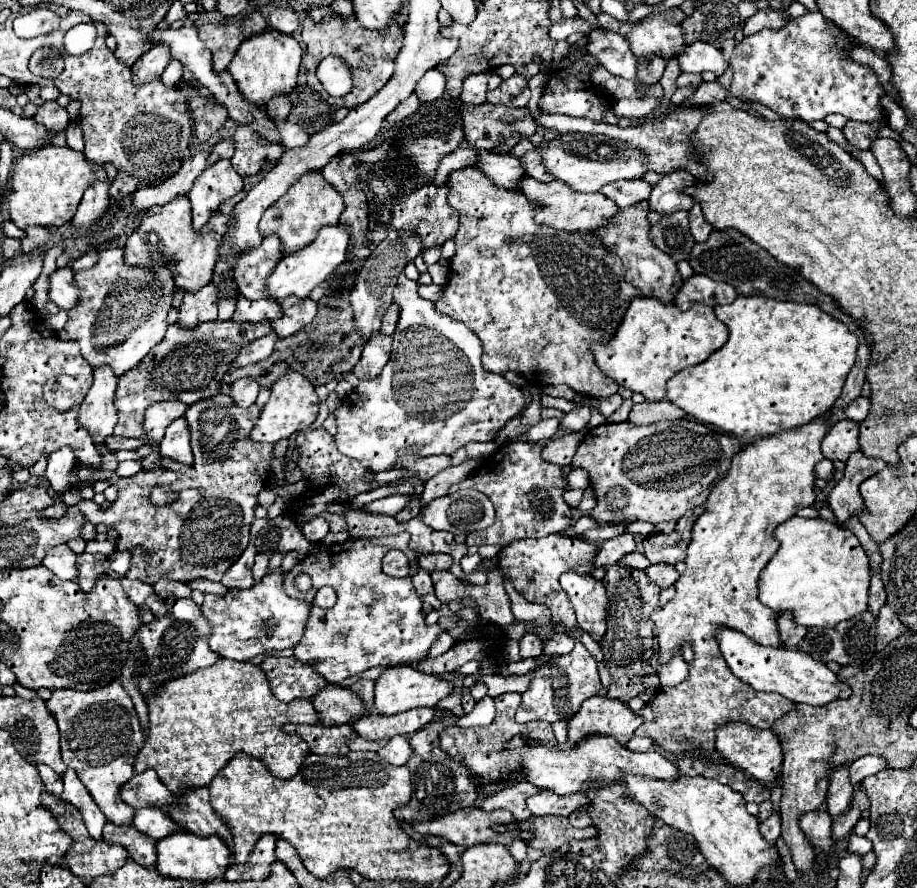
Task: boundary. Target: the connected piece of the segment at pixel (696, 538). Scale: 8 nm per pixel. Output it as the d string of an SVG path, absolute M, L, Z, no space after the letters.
M818 417L810 425L802 425L790 431L776 433L772 437L760 439L754 445L742 449L734 459L728 475L714 485L704 513L696 519L692 527L692 541L688 545L688 557L686 557L686 571L676 581L676 597L662 609L654 611L650 615L654 623L654 635L660 645L660 657L658 663L666 665L676 651L682 649L684 643L692 645L694 659L688 663L688 677L686 681L674 685L674 687L660 687L656 697L648 703L648 707L642 707L640 715L644 719L642 727L634 733L636 737L650 737L656 747L662 751L684 755L690 751L698 751L704 755L712 755L714 749L714 731L726 723L742 721L748 725L754 725L758 729L770 729L776 719L792 711L796 705L788 699L784 699L778 693L760 693L742 683L740 679L734 679L730 673L724 657L720 655L720 647L716 641L716 631L720 627L730 627L734 631L740 631L748 635L758 645L770 645L770 647L782 647L780 633L778 633L778 613L758 601L758 575L766 567L766 563L772 559L772 555L778 551L778 541L774 537L774 529L796 515L802 507L812 507L816 501L814 495L814 467L824 459L820 451L820 443L828 431L826 419Z

